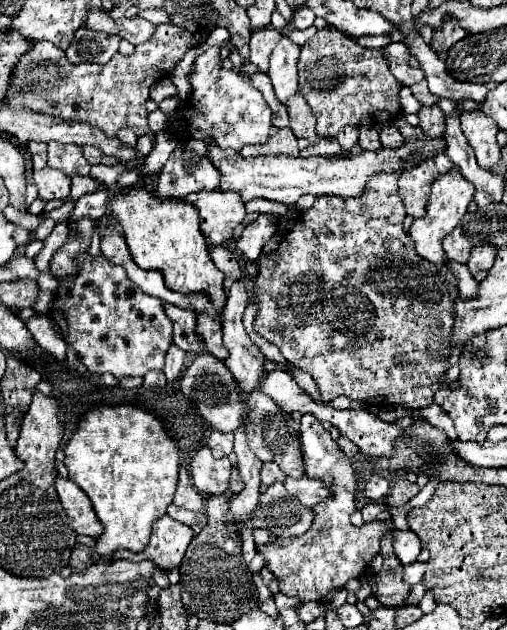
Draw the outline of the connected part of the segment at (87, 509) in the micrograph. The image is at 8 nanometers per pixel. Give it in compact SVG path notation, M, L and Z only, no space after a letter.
M56 475L54 485L62 507L70 519L70 527L78 535L90 535L92 539L98 537L98 533L102 533L102 523L98 521L98 517L94 517L90 499L82 493L82 489L78 489L78 485L60 475Z

